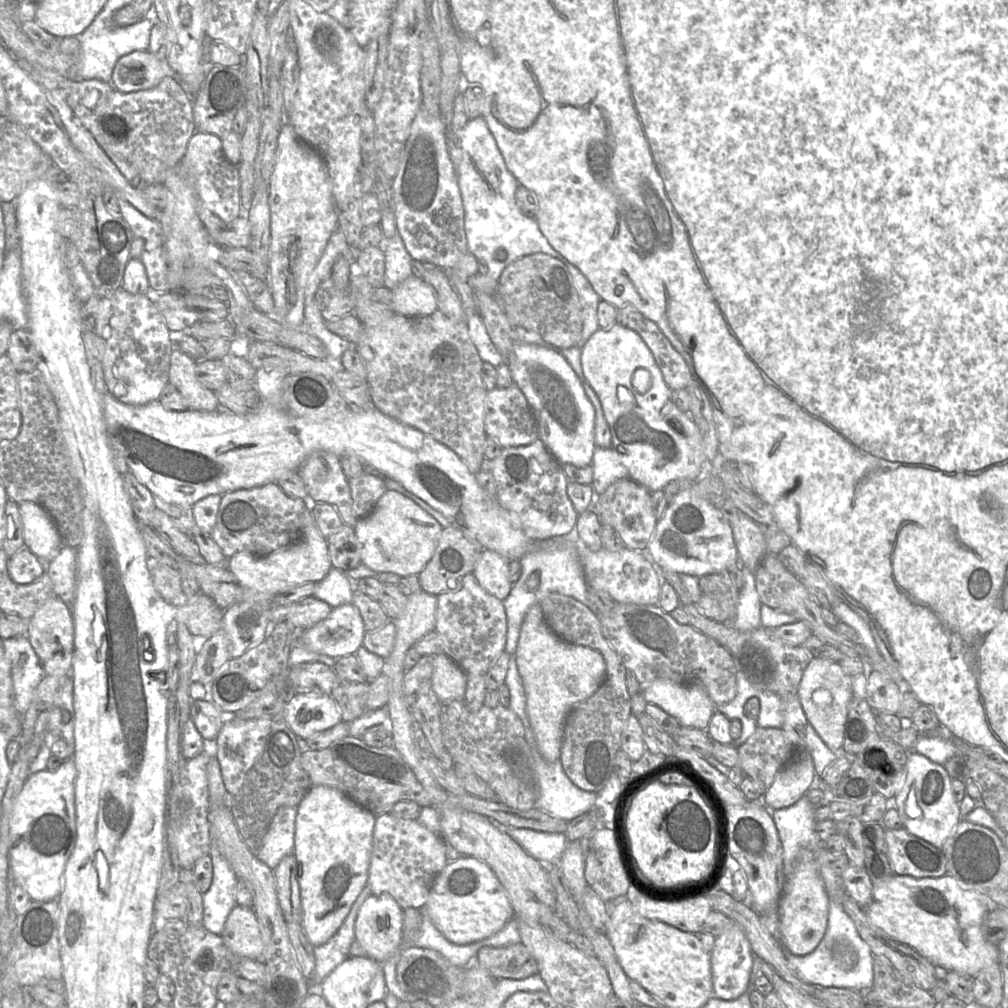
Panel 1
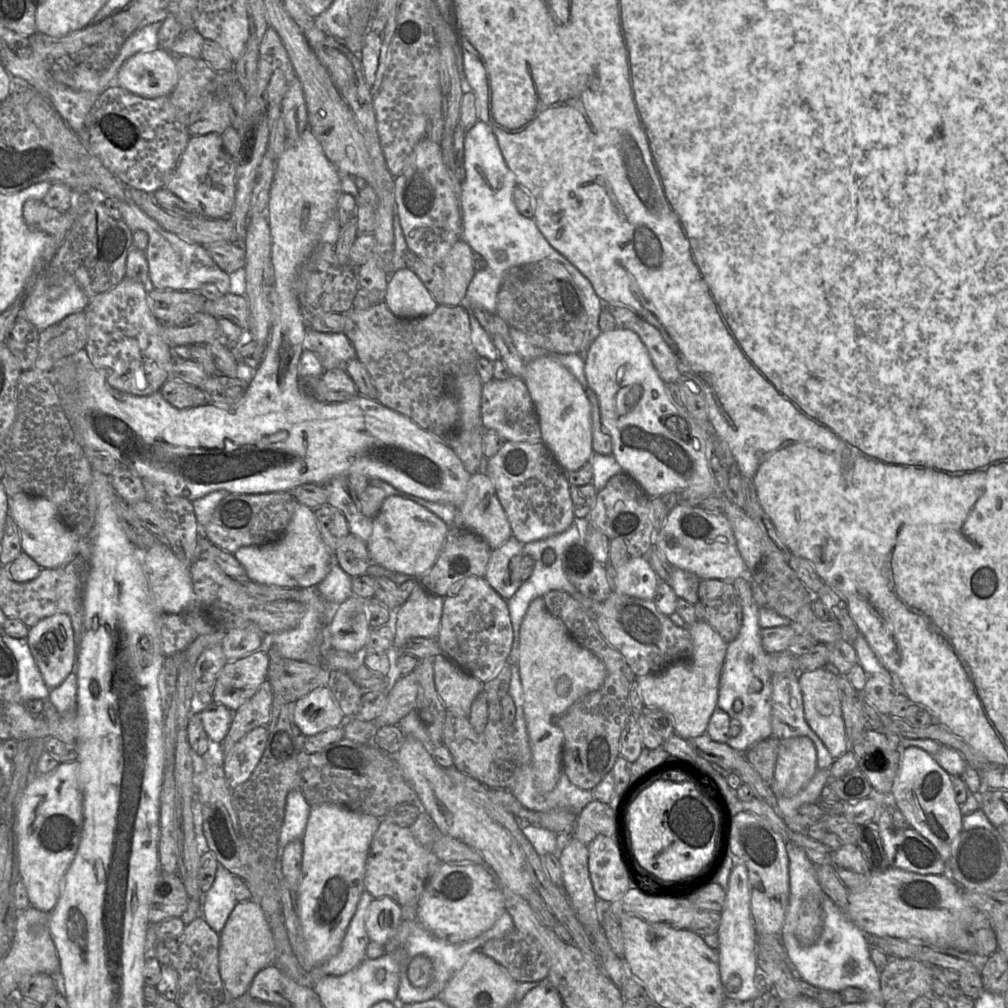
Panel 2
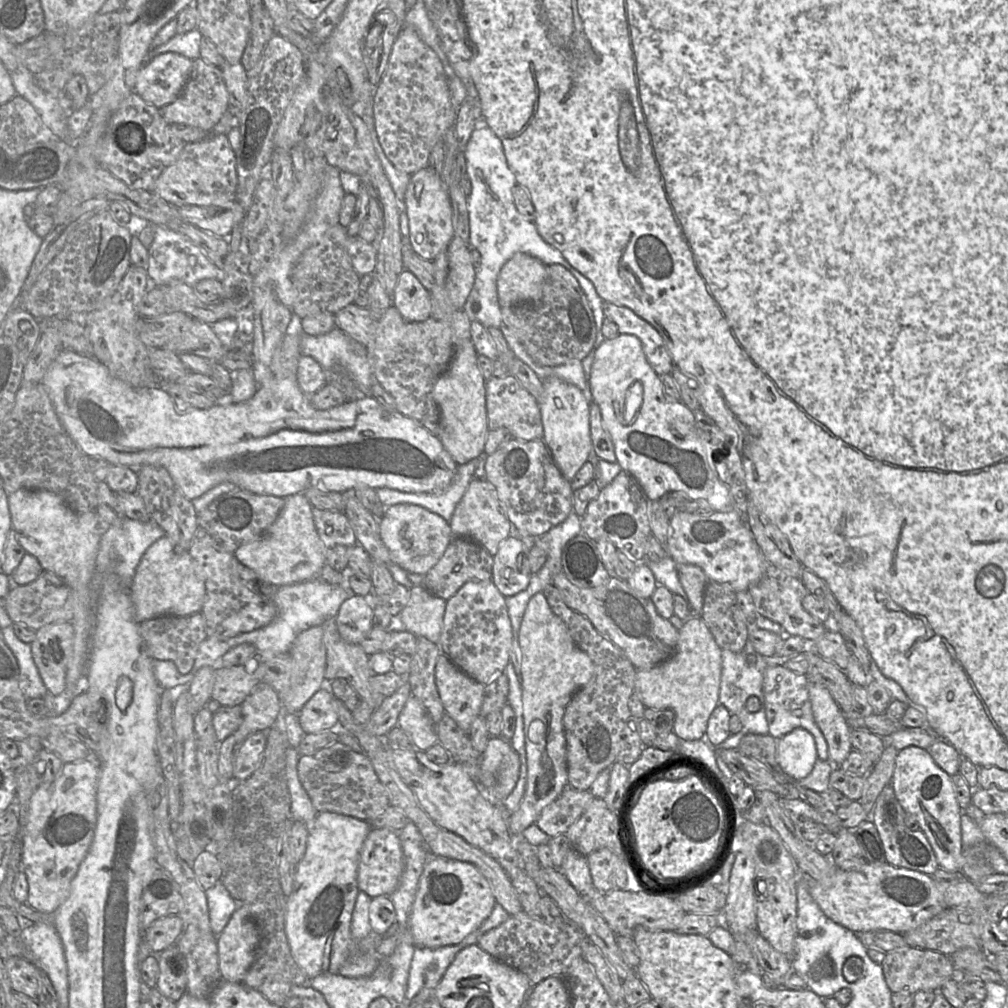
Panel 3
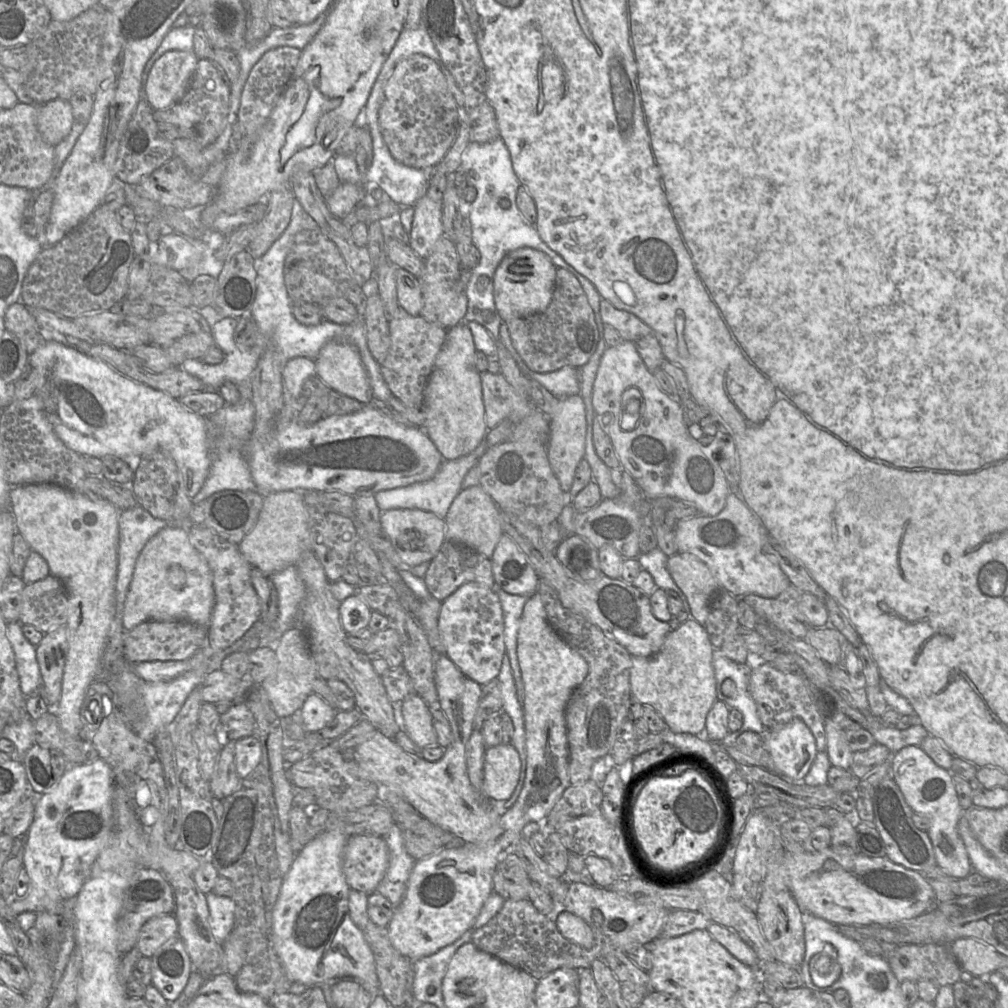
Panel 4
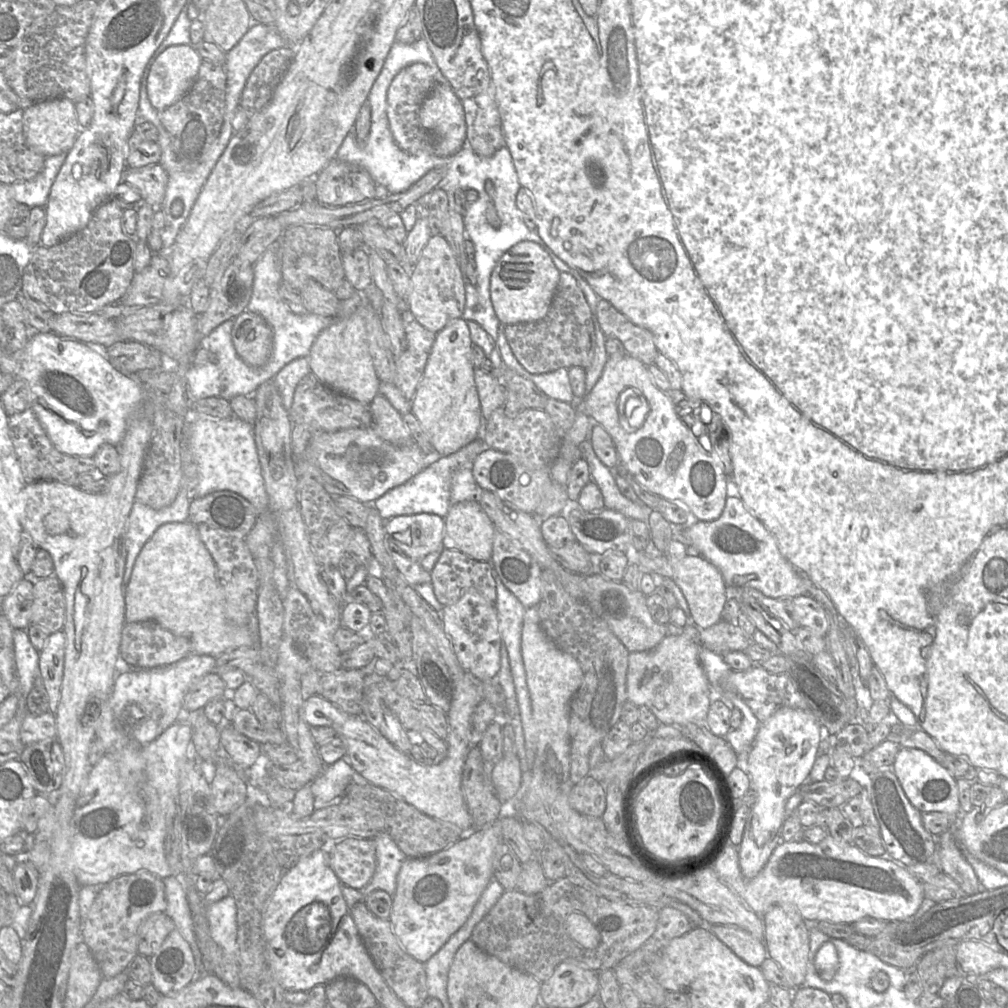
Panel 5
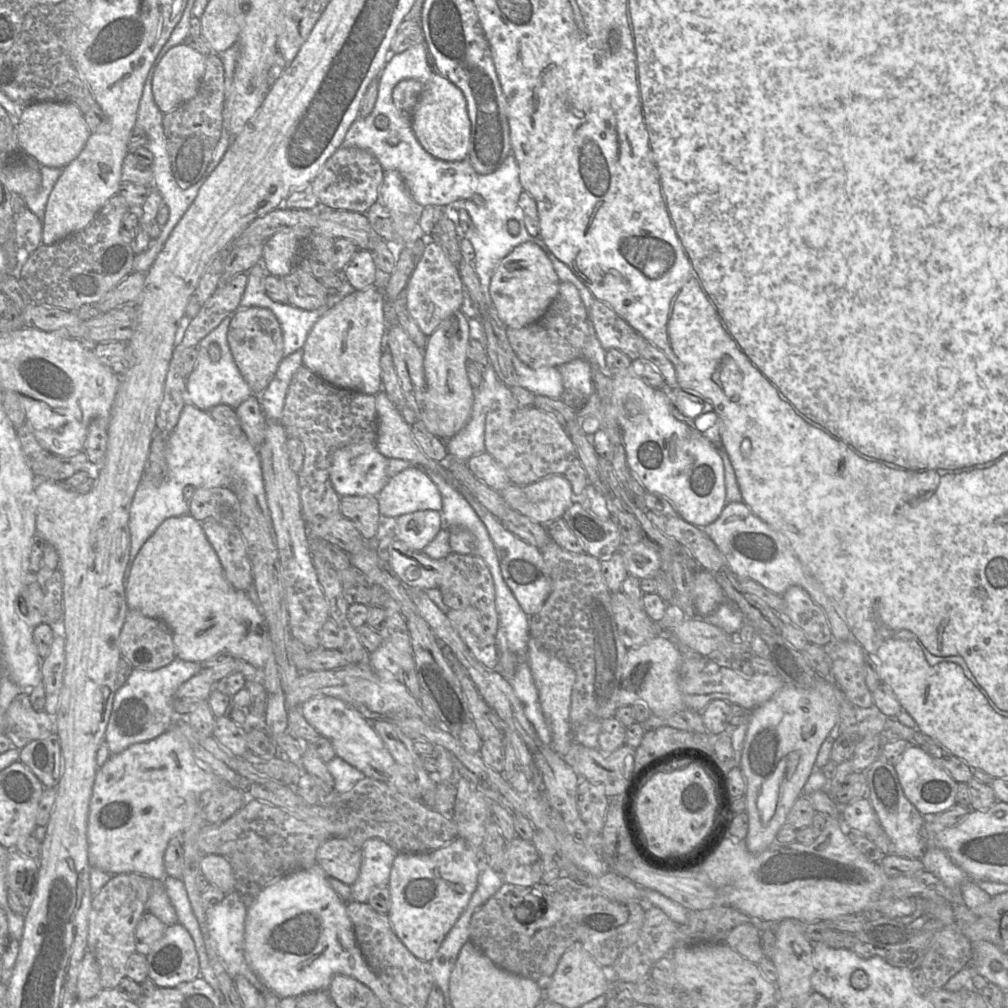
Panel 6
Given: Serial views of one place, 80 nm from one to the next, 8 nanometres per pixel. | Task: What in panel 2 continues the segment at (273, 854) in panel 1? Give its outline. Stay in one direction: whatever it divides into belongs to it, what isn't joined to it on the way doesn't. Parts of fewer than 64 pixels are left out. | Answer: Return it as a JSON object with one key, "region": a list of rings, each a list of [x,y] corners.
{"region":[[[301,789],[289,792],[278,840],[280,855],[287,844],[301,839],[307,825],[310,809],[311,806],[307,803]]]}

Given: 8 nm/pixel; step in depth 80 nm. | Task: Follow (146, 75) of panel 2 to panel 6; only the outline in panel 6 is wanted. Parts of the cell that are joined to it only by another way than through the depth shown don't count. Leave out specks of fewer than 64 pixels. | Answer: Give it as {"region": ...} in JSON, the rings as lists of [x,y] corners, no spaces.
{"region":[[[179,44],[170,48],[157,64],[153,79],[154,100],[164,114],[190,100],[199,88],[206,56]]]}

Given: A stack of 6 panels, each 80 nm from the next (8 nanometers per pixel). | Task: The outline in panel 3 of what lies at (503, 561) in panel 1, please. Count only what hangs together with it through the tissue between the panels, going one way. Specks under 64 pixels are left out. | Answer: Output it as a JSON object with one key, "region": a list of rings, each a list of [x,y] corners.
{"region":[[[511,534],[500,543],[493,556],[491,580],[504,597],[516,595],[528,587],[532,574],[527,553],[522,539]]]}

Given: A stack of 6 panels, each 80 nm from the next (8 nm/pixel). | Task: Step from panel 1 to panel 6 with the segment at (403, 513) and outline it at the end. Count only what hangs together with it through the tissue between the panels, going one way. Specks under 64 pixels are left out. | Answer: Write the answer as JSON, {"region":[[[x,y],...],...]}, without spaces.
{"region":[[[421,510],[401,515],[393,522],[396,540],[404,542],[416,551],[423,551],[441,528],[442,516],[435,510]]]}

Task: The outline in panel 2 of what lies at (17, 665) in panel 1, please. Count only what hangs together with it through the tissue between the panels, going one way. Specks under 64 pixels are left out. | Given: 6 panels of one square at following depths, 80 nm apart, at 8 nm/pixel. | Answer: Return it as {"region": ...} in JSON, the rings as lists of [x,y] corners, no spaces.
{"region":[[[3,631],[1,636],[16,661],[19,695],[23,703],[32,699],[48,698],[50,689],[46,686],[35,663],[27,639],[13,638]]]}

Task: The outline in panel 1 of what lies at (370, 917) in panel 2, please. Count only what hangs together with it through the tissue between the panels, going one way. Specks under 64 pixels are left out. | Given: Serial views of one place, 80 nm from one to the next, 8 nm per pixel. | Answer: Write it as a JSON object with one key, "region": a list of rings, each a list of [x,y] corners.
{"region":[[[370,895],[355,921],[355,941],[371,959],[383,963],[403,946],[403,910],[389,895]]]}

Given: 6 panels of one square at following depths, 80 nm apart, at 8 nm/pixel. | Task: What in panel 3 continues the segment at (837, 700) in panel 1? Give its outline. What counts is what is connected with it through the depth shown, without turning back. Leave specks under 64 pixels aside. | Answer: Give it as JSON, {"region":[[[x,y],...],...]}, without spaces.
{"region":[[[808,681],[808,690],[815,722],[827,742],[829,761],[840,766],[853,749],[850,742],[851,729],[826,688]]]}

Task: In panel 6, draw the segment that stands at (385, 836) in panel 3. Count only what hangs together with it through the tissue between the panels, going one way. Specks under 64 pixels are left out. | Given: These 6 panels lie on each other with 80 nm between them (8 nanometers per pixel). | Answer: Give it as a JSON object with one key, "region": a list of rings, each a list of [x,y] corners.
{"region":[[[331,837],[319,847],[315,861],[327,876],[352,886],[359,876],[362,849],[345,838]]]}

